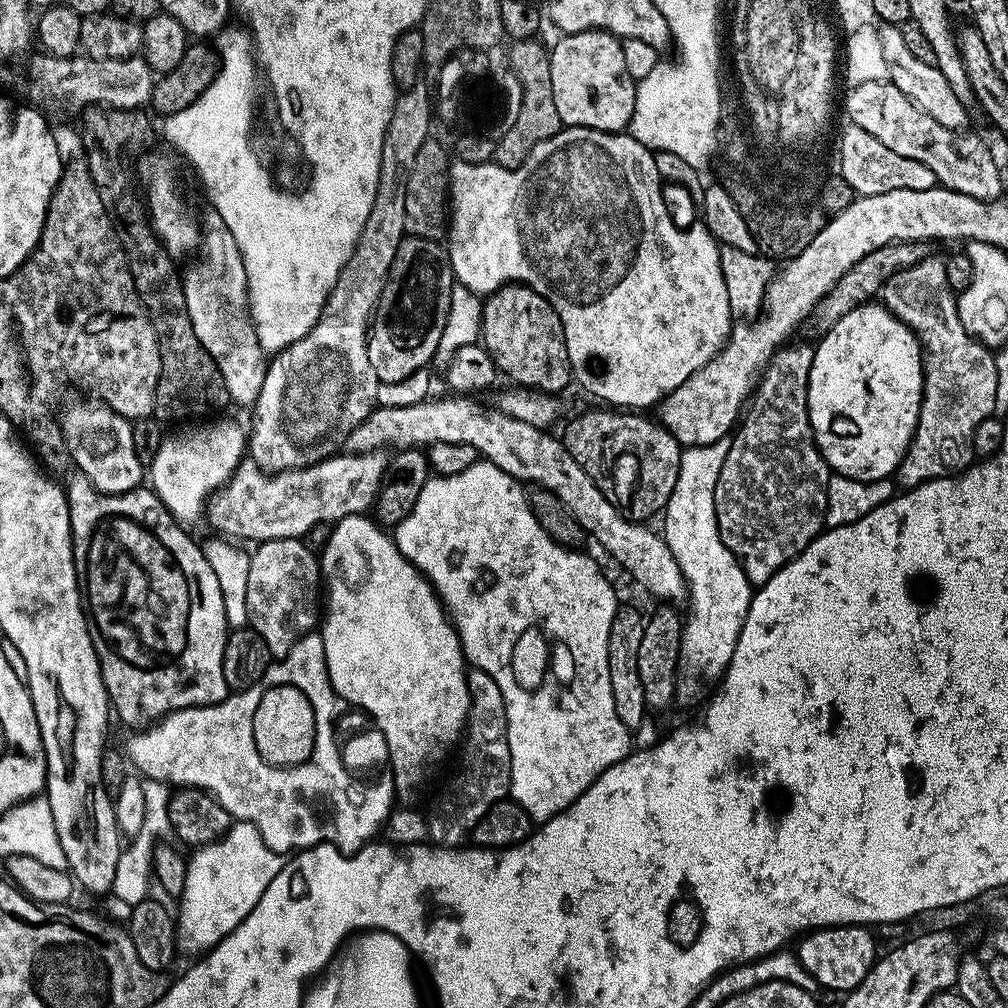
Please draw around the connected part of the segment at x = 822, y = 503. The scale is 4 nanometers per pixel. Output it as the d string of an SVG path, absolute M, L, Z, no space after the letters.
M812 346L787 348L777 351L759 377L750 396L750 407L731 437L714 486L714 514L722 542L726 542L730 554L734 554L754 586L765 584L777 570L785 568L826 528L824 515L828 509L830 469L818 450L808 417L808 379L816 350Z

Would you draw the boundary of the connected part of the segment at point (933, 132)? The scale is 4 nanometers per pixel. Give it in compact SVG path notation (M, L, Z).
M888 80L853 84L847 90L844 108L852 119L849 121L866 130L866 134L874 134L874 138L889 150L894 150L894 154L902 154L902 158L914 158L914 162L930 166L939 187L989 202L1001 199L1000 191L1004 184L1000 181L1000 168L991 150L978 137L971 136L970 131L952 131L942 126Z

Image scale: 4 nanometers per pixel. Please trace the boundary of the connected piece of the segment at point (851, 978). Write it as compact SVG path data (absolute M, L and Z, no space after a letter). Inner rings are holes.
M839 924L837 928L817 928L805 935L795 945L794 954L802 962L804 969L815 978L821 989L847 994L853 992L866 978L878 959L873 929L868 926Z

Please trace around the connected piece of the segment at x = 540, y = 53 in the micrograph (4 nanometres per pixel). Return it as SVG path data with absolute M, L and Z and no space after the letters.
M534 38L515 41L510 47L512 48L508 52L509 63L507 62L507 65L515 73L523 87L523 104L519 108L520 115L518 115L514 126L504 136L499 137L493 161L504 169L517 169L538 142L545 141L546 138L552 138L554 134L561 131L564 125L554 103L549 64L550 54L547 47L544 48Z

